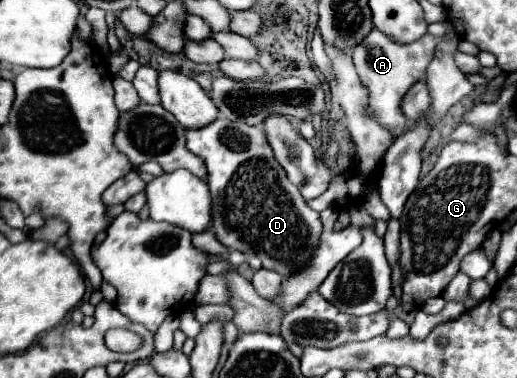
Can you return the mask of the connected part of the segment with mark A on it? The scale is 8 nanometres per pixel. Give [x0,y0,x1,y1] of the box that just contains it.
[353,30,437,138]

